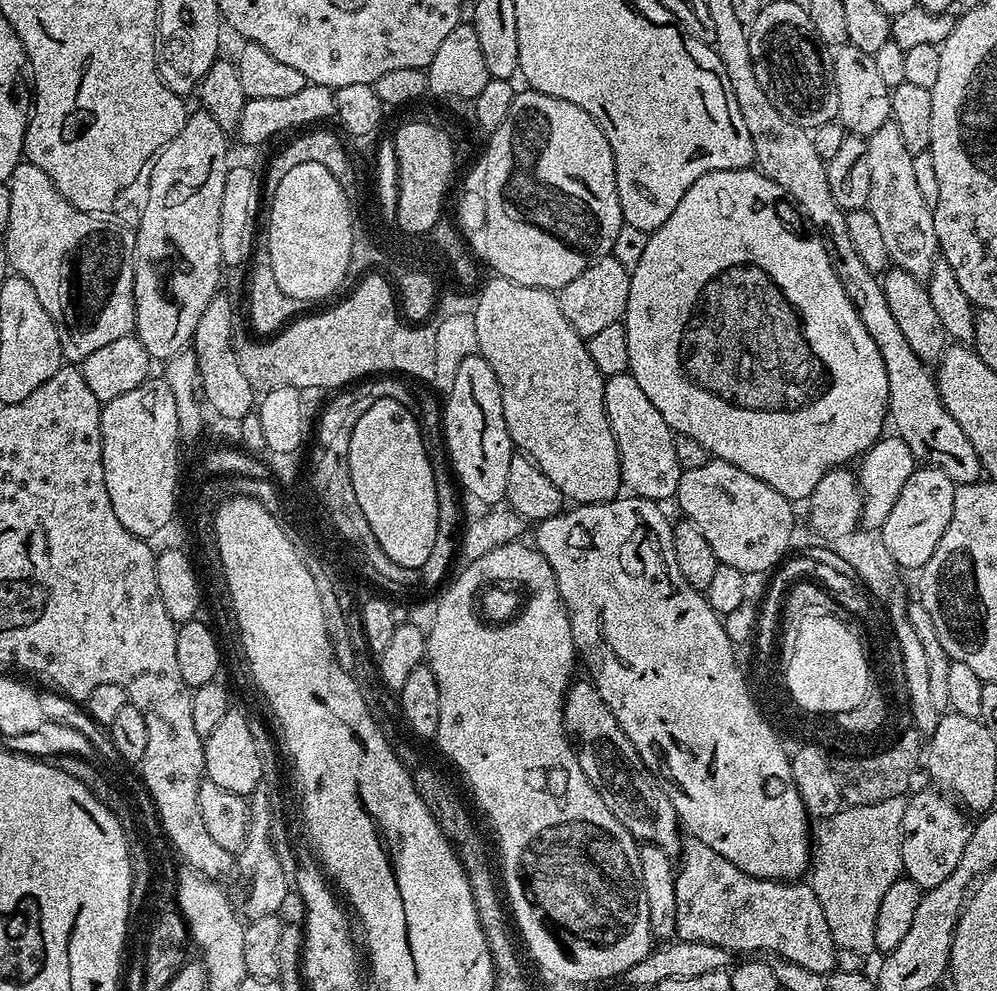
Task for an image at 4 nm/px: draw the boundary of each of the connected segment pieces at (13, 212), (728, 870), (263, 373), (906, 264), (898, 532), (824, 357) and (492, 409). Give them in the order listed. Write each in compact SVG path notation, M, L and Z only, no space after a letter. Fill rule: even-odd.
M21 162L8 179L10 190L10 222L2 233L6 242L9 269L15 275L26 278L38 294L38 302L56 324L60 350L68 362L85 360L94 350L106 346L118 338L133 335L136 330L136 307L134 306L134 236L131 231L111 224L100 214L78 210L38 170L38 166Z
M691 838L683 841L678 853L676 872L676 936L682 940L710 942L714 946L727 948L734 954L771 954L783 960L798 962L806 970L831 972L836 968L836 943L826 926L826 914L814 894L811 883L759 880L734 866L718 850L710 850L706 842Z
M365 275L355 285L357 288L329 312L320 312L317 316L304 314L267 338L252 338L256 340L244 340L241 344L239 341L235 345L238 366L242 366L242 374L246 374L246 382L250 382L253 392L263 394L282 386L298 389L322 386L340 390L373 374L400 374L396 372L405 372L416 380L431 382L434 378L434 331L431 327L413 326L402 319L393 285L380 276Z
M891 122L882 125L874 135L867 137L867 141L868 212L874 214L874 222L878 222L882 239L886 241L889 261L906 270L906 274L914 274L914 278L927 281L938 259L938 245L934 234L933 205L922 198L918 182L914 182L913 156L902 143L898 126Z
M917 466L910 478L906 478L906 486L902 486L890 514L886 514L886 522L879 529L897 569L923 570L926 562L930 562L930 554L934 554L942 534L946 534L946 526L950 526L957 487L950 477L942 474L942 470L927 466Z
M755 167L718 170L710 174L702 174L702 178L698 178L698 182L694 182L694 186L690 186L690 190L686 190L686 194L682 194L682 202L678 202L678 206L674 206L674 214L670 214L670 218L666 218L666 222L662 222L662 226L649 235L646 251L642 253L642 259L638 261L638 266L634 266L630 270L630 298L624 311L622 323L626 329L626 342L630 342L628 371L632 373L634 378L638 378L638 386L642 386L646 398L650 398L650 402L654 402L658 414L662 414L662 418L666 418L666 422L671 426L673 433L694 438L702 446L706 446L709 457L725 460L734 466L738 466L738 470L746 470L746 474L754 474L754 478L766 482L766 486L774 486L774 490L778 490L778 494L782 494L790 501L807 501L812 491L818 486L819 480L829 469L839 469L848 464L847 460L854 459L853 461L855 461L857 458L863 457L864 453L880 439L885 431L886 417L888 416L888 383L886 382L886 366L882 362L882 354L878 354L878 346L874 342L874 338L870 338L870 334L866 334L866 326L862 326L862 318L856 313L856 307L850 302L846 290L842 290L842 282L838 282L838 274L834 274L834 266L830 262L824 239L820 233L804 219L800 209L792 203L791 196L785 192L784 188L778 186L778 182L774 182Z
M479 354L467 356L462 366L458 366L454 386L446 394L445 400L448 401L442 404L442 433L448 443L448 456L452 459L450 468L459 487L464 487L484 506L499 505L506 494L506 478L514 445L506 430L502 390L490 362Z

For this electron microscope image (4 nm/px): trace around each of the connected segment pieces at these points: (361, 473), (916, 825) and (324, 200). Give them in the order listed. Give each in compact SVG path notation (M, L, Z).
M378 398L378 402L374 402L374 406L370 406L362 418L358 418L350 434L348 462L355 477L360 504L384 548L403 564L419 564L428 555L428 550L434 547L438 531L438 494L435 493L434 460L428 457L421 421L415 415L412 417L408 406L402 400Z
M927 786L921 792L913 791L907 797L906 814L902 814L902 834L900 835L900 866L903 875L912 880L921 890L927 890L940 885L943 880L950 878L962 858L962 850L966 850L966 842L972 833L972 824L965 809L953 797Z
M302 162L302 166L294 166L290 170L286 170L286 174L282 174L282 182L278 182L278 190L274 190L274 194L270 197L269 204L272 205L269 208L267 205L266 208L266 216L268 212L268 252L266 252L266 258L270 262L270 270L274 274L274 279L278 281L278 287L282 289L282 294L290 294L290 298L298 298L301 302L324 300L340 283L345 283L354 221L354 211L352 212L348 202L350 203L349 193L338 182L338 178L334 178L334 174L330 174L330 170L326 170L326 166L318 166L318 162Z

